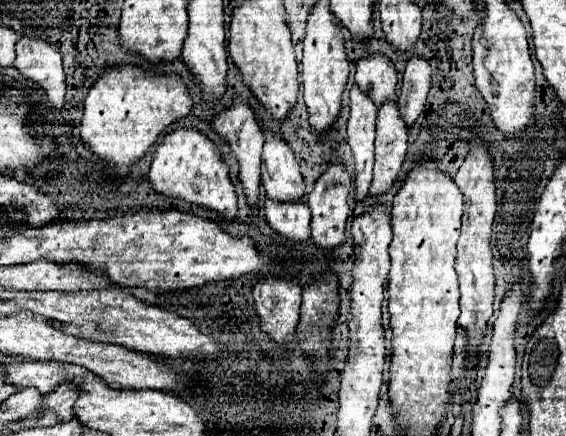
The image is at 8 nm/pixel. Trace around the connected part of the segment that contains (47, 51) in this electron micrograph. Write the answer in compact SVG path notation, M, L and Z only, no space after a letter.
M20 36L16 42L14 66L46 90L52 108L62 108L66 76L62 68L62 54L50 40Z

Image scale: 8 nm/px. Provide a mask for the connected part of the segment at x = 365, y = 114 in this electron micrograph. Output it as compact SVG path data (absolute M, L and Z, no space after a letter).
M358 84L350 90L350 118L348 118L348 144L356 160L356 196L362 200L368 194L374 166L374 138L376 138L378 108Z

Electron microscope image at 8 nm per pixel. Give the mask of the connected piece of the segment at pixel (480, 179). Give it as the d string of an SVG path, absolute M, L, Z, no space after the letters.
M476 136L470 140L468 154L454 176L458 188L464 194L464 214L462 214L462 234L458 240L456 254L456 274L460 280L460 318L458 324L466 328L470 336L468 344L468 366L476 364L476 346L482 342L486 324L494 312L494 272L492 272L492 252L490 252L490 230L496 214L496 184L494 184L494 162L488 152L488 144Z

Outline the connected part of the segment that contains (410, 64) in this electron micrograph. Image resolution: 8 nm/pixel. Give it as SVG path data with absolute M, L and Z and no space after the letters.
M412 56L406 62L402 88L400 88L400 96L398 96L398 106L400 106L402 118L406 120L408 126L412 126L412 122L424 110L426 94L430 88L430 72L432 72L432 68L424 56Z

